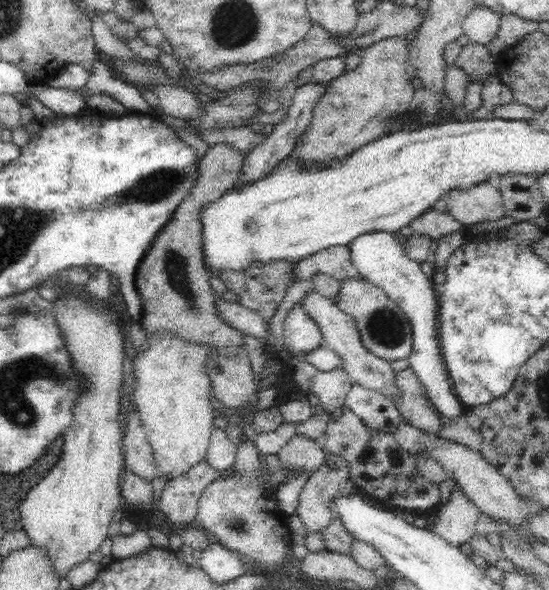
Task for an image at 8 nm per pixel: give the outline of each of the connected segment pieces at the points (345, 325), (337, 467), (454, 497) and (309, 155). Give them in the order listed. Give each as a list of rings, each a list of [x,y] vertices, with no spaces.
[[[315,290],[306,294],[298,303],[302,306],[304,313],[318,326],[322,334],[322,346],[332,350],[344,363],[344,372],[349,375],[352,383],[359,384],[382,393],[386,398],[396,394],[395,373],[390,367],[390,362],[377,358],[374,354],[366,351],[360,341],[360,336],[355,326],[355,321],[344,312],[341,312],[337,305],[329,297],[324,297]]]
[[[340,454],[334,455],[337,461],[327,459],[311,474],[311,477],[301,489],[299,496],[300,505],[295,514],[300,517],[304,526],[311,532],[319,533],[325,529],[333,519],[328,504],[334,496],[338,496],[342,483],[351,480],[350,465],[345,461],[345,458]]]
[[[456,487],[446,504],[442,504],[433,531],[448,544],[458,547],[464,542],[469,542],[476,532],[479,515],[478,507],[470,501],[462,489]]]
[[[386,36],[365,47],[361,61],[354,70],[344,72],[328,83],[325,94],[314,107],[302,143],[291,152],[291,157],[299,158],[299,162],[305,166],[328,164],[334,160],[344,160],[354,150],[384,136],[384,128],[389,121],[370,120],[384,118],[386,114],[382,112],[386,112],[390,106],[398,114],[406,113],[416,92],[412,80],[417,78],[417,74],[407,61],[409,44],[410,36]]]

